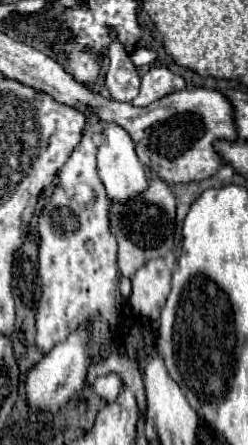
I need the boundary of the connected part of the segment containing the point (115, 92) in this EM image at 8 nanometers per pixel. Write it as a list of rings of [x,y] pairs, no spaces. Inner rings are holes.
[[[112,43],[108,49],[110,67],[106,73],[106,87],[114,101],[132,101],[138,95],[140,87],[140,75],[122,49],[122,45]]]

